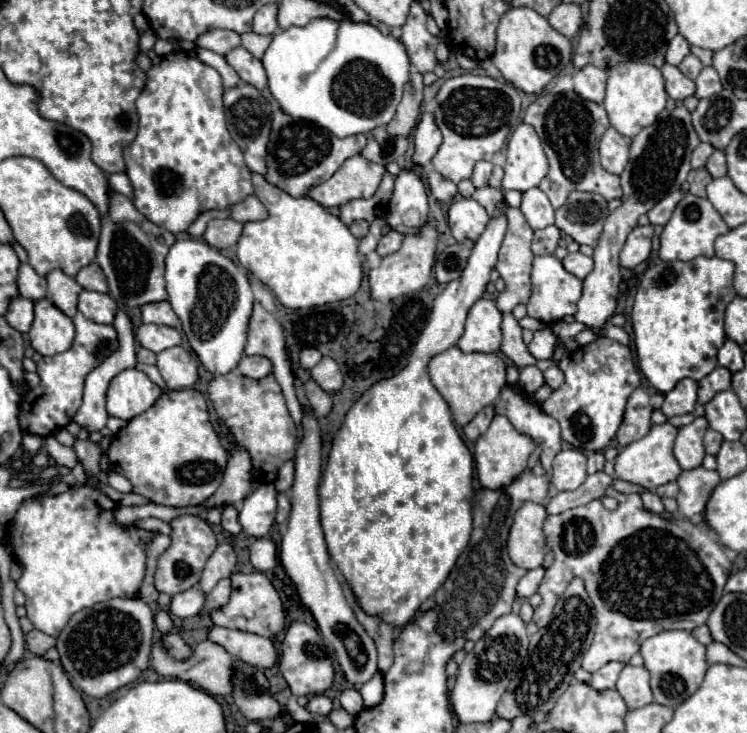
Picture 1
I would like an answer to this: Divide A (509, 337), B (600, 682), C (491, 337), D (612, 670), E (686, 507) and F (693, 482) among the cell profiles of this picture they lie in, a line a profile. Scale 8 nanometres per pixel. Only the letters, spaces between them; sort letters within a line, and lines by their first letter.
A
B D
C
E F

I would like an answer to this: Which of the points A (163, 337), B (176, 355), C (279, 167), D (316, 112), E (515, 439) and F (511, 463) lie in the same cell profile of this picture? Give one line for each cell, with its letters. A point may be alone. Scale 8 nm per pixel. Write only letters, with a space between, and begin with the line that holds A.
A
B
C
D
E F

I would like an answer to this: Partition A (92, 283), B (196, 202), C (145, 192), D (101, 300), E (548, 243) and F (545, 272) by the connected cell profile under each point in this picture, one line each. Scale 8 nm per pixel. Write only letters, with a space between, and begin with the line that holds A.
A
B C
D
E
F

